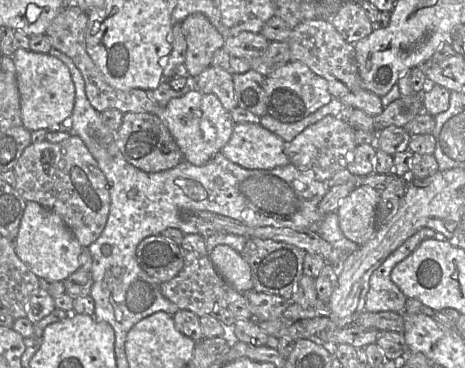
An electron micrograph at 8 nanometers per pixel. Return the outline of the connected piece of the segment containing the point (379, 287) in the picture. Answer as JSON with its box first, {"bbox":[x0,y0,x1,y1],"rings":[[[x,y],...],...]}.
{"bbox":[365,228,447,314],"rings":[[[422,228],[402,245],[400,245],[388,258],[372,273],[370,287],[366,296],[365,311],[367,312],[396,312],[404,314],[407,297],[392,282],[393,268],[407,258],[417,247],[427,239],[435,238],[439,241],[447,239],[430,228]]]}

